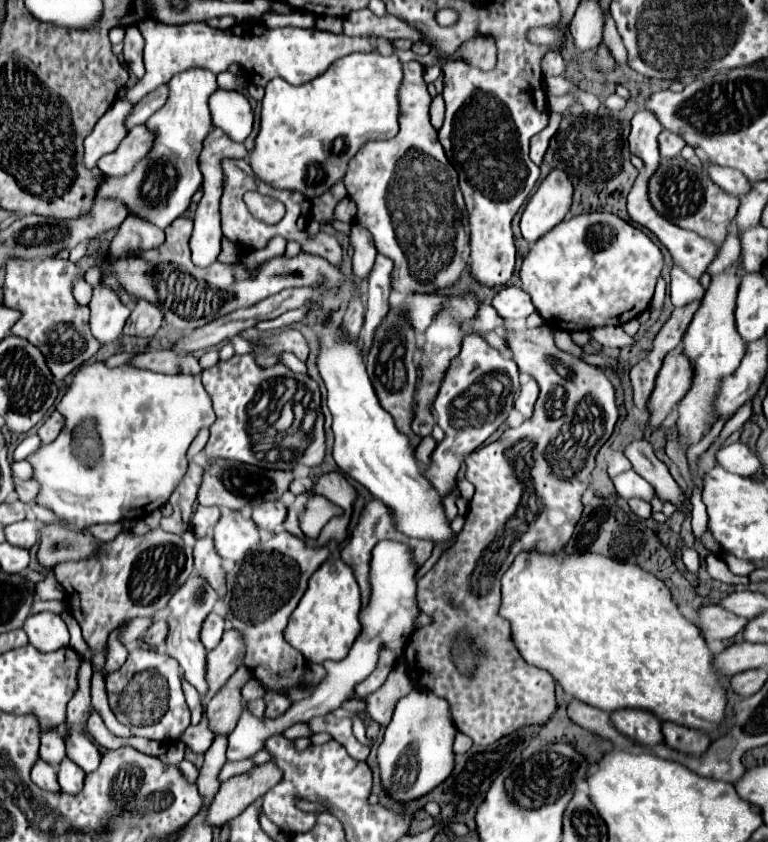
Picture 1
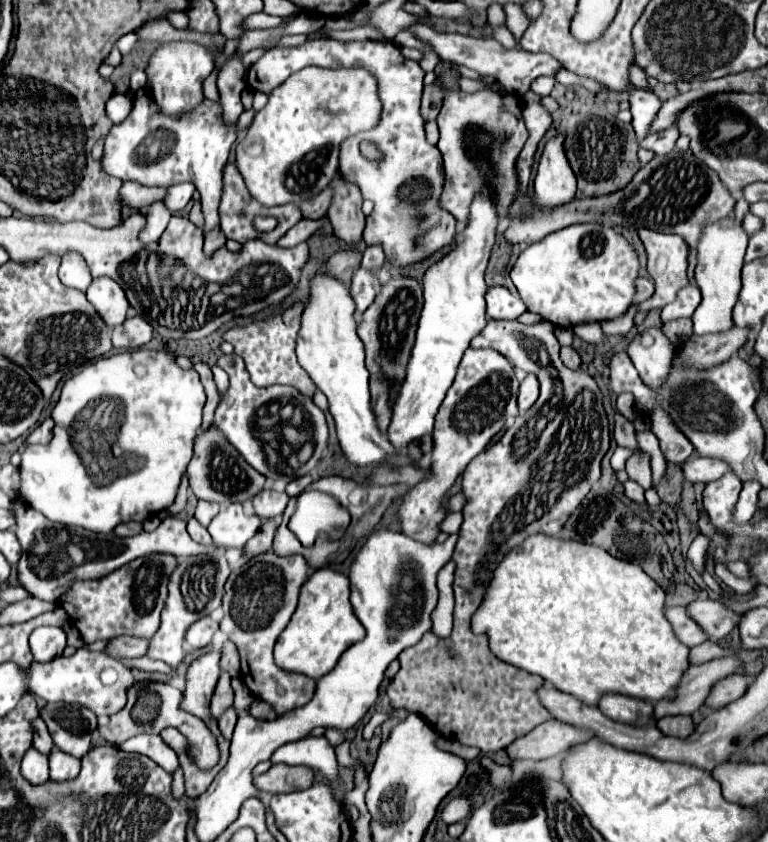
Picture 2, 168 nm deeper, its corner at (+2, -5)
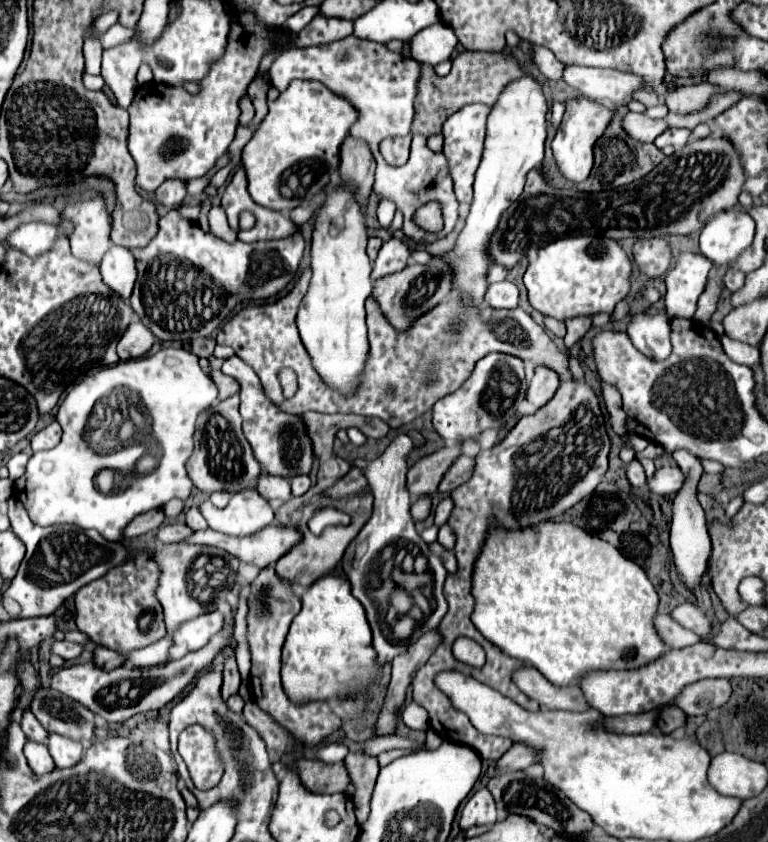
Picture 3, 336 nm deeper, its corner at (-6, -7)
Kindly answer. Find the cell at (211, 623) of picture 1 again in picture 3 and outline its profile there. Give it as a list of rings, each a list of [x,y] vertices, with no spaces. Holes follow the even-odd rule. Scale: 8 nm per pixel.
[[[218,610],[188,620],[174,632],[174,644],[186,644],[188,650],[198,650],[206,644],[206,640],[210,640],[210,636],[222,630],[222,620],[224,616]]]

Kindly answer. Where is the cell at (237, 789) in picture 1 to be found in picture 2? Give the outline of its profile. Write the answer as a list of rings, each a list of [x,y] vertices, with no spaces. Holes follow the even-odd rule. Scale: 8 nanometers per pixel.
[[[274,764],[268,772],[254,778],[254,786],[268,794],[286,794],[296,790],[306,790],[312,786],[314,770],[308,766],[286,766]],[[298,778],[298,786],[296,786]]]

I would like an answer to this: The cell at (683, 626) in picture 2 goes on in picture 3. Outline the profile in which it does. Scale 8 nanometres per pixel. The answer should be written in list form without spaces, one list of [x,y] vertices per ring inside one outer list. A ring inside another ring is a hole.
[[[668,614],[656,616],[654,628],[656,628],[660,640],[664,644],[668,644],[670,648],[686,648],[686,646],[692,646],[692,644],[700,642],[700,638],[694,632],[682,628],[680,624],[674,624],[674,620],[670,620]]]

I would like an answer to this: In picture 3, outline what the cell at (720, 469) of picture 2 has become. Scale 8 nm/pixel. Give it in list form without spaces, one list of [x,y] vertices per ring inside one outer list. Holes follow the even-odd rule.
[[[662,466],[654,472],[652,478],[646,480],[650,492],[654,494],[670,494],[670,492],[678,492],[678,488],[682,486],[682,472],[680,468],[670,468],[670,466]]]

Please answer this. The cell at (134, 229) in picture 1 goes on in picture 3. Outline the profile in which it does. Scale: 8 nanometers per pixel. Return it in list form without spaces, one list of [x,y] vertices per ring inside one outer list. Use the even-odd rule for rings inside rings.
[[[168,178],[158,190],[156,190],[156,202],[164,206],[178,206],[186,198],[186,180],[180,178]]]

